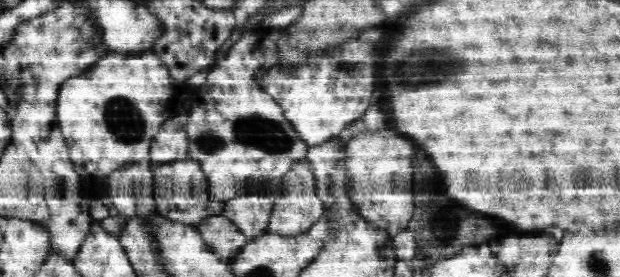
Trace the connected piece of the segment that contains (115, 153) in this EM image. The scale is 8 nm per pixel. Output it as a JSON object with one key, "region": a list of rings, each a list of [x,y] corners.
{"region":[[[152,52],[106,54],[82,76],[70,78],[62,86],[62,96],[58,96],[57,120],[66,132],[76,172],[82,178],[104,178],[124,166],[148,160],[152,138],[162,122],[184,108],[185,102],[180,102],[184,88]]]}

